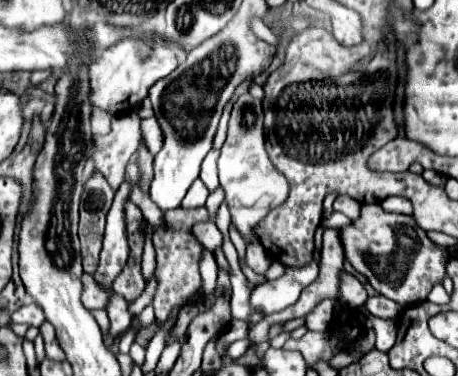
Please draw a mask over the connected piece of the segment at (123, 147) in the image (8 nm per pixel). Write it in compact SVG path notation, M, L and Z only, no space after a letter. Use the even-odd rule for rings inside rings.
M123 112L113 116L111 132L107 136L93 136L95 150L91 160L95 172L103 174L113 190L117 190L125 178L125 164L129 162L129 156L133 156L133 152L141 146L139 122L141 118L137 112Z

